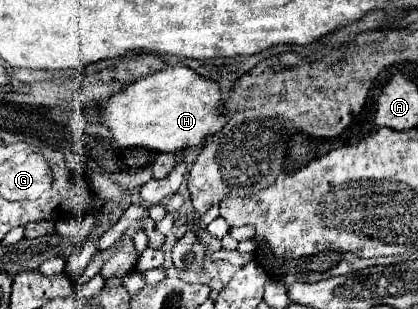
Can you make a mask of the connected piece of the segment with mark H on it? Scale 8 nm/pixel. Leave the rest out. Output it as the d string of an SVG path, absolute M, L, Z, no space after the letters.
M182 64L142 76L122 92L106 98L100 118L102 126L112 132L110 144L114 148L146 148L166 154L198 146L226 124L220 114L220 86Z

